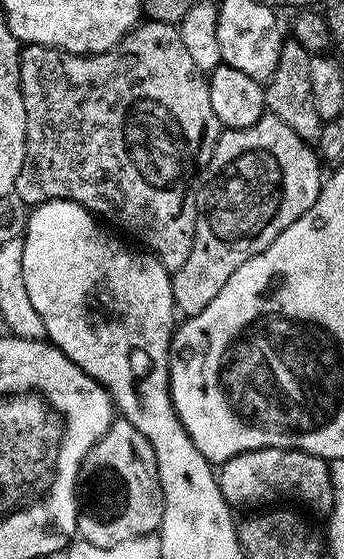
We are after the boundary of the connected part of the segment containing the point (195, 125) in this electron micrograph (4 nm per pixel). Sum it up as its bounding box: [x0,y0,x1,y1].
[17,20,223,274]

